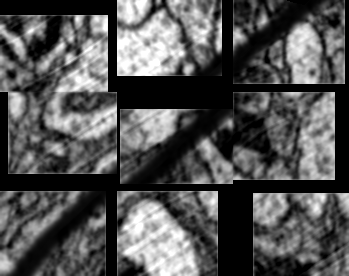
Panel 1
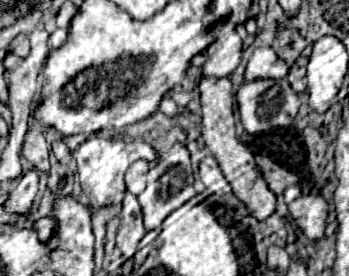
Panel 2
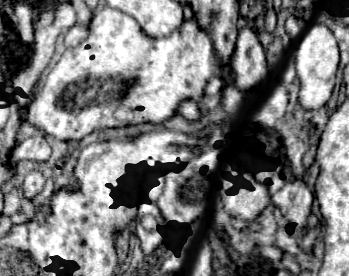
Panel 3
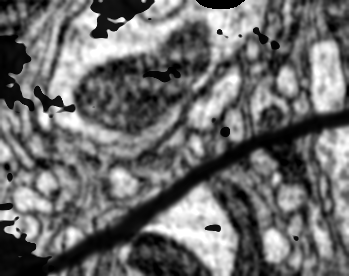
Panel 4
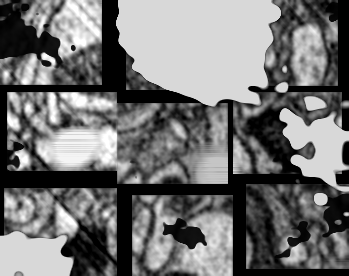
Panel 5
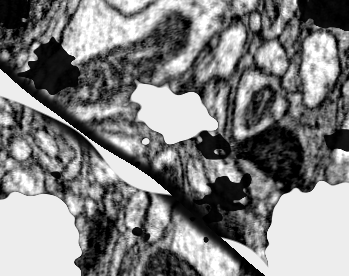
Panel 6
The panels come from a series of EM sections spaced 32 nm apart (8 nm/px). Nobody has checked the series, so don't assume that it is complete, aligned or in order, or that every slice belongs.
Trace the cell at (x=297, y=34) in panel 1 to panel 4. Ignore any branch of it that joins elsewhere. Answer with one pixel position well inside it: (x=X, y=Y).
(x=328, y=87)

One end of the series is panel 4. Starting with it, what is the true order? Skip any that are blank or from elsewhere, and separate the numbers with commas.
4, 5, 6, 2, 3, 1

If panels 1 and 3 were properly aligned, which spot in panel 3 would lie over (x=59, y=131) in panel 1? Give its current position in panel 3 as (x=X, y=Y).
(x=41, y=133)

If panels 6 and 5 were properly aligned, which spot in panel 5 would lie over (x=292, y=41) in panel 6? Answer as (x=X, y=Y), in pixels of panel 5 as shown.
(x=280, y=36)

